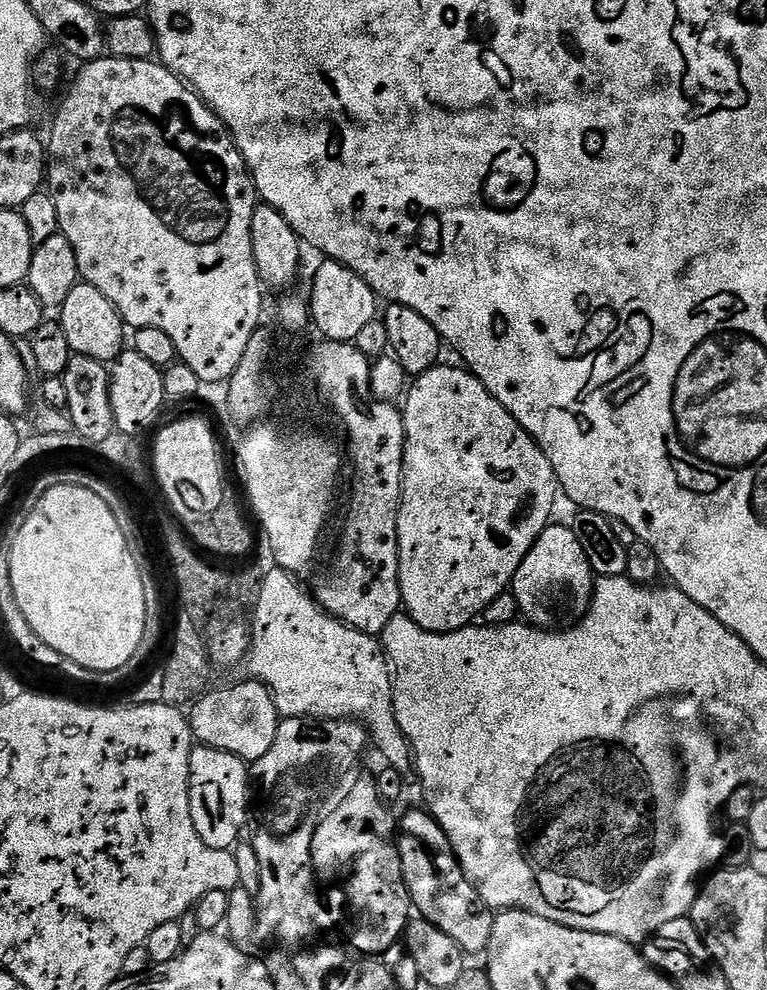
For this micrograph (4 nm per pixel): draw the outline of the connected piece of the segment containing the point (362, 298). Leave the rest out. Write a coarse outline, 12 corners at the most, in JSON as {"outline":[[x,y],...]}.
{"outline":[[316,268],[310,320],[324,340],[354,342],[378,297],[354,270]]}

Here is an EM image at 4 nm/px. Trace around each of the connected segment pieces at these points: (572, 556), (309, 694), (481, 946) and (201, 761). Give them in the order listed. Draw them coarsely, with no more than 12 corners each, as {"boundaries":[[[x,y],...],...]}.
{"boundaries":[[[549,523],[510,591],[533,628],[563,630],[597,577],[567,524]],[[264,574],[247,675],[281,717],[359,720],[417,783],[381,641]],[[431,812],[398,820],[412,907],[466,954],[494,912]],[[193,747],[190,814],[198,838],[232,850],[248,820],[250,768]]]}

